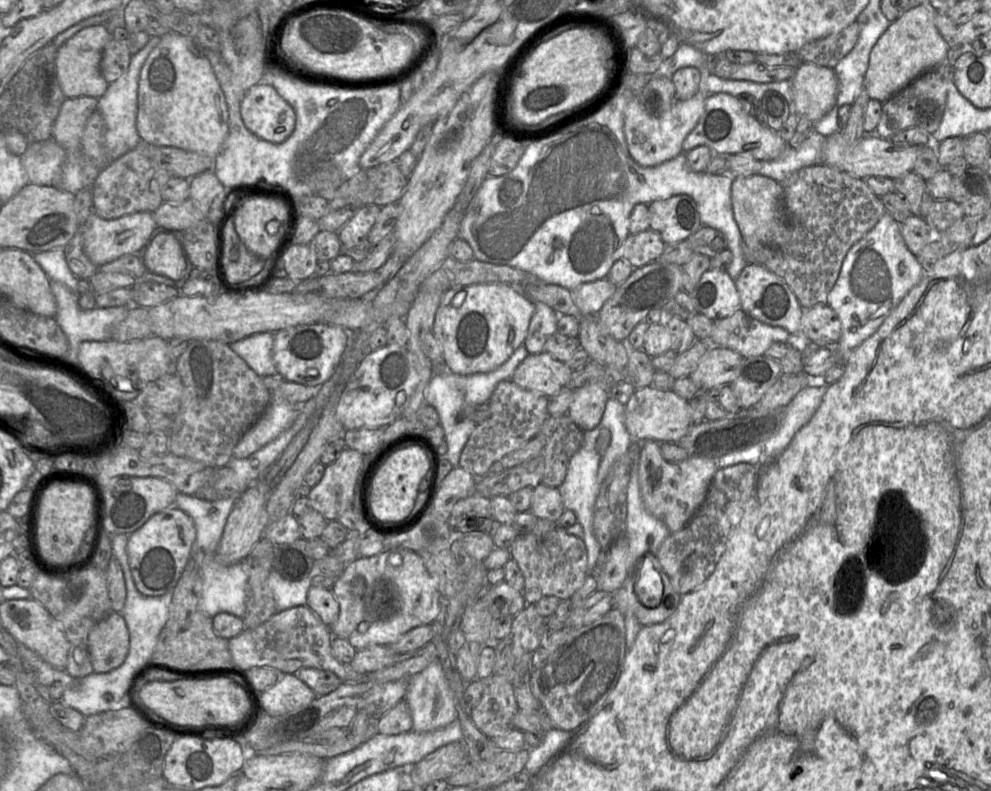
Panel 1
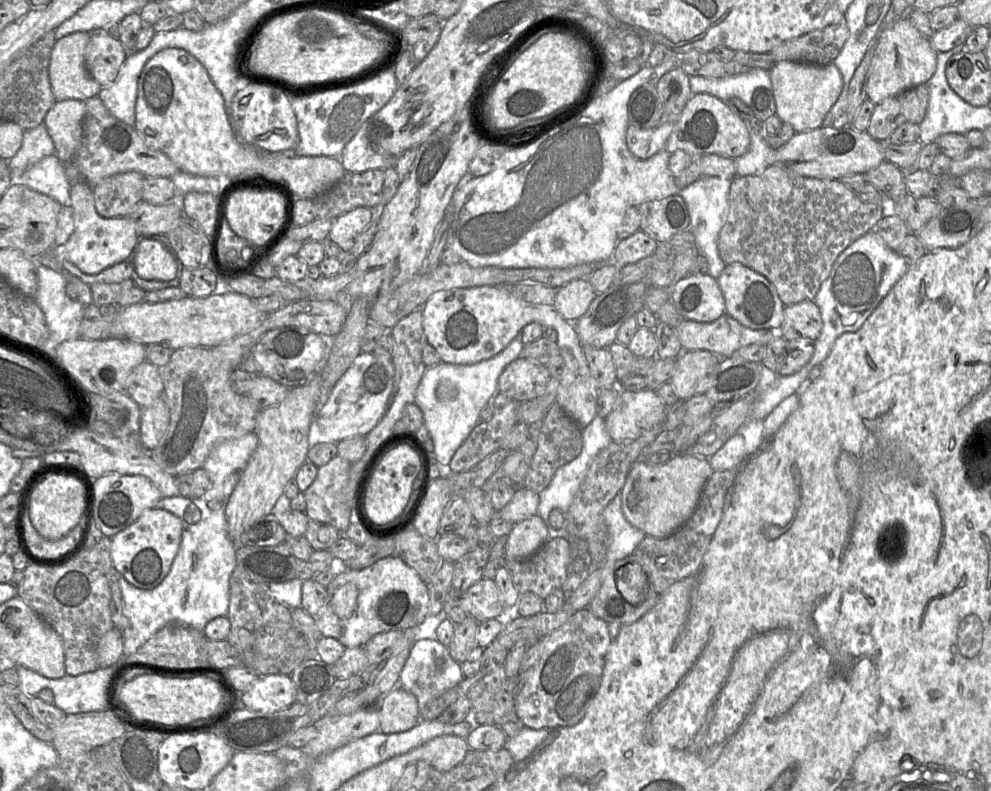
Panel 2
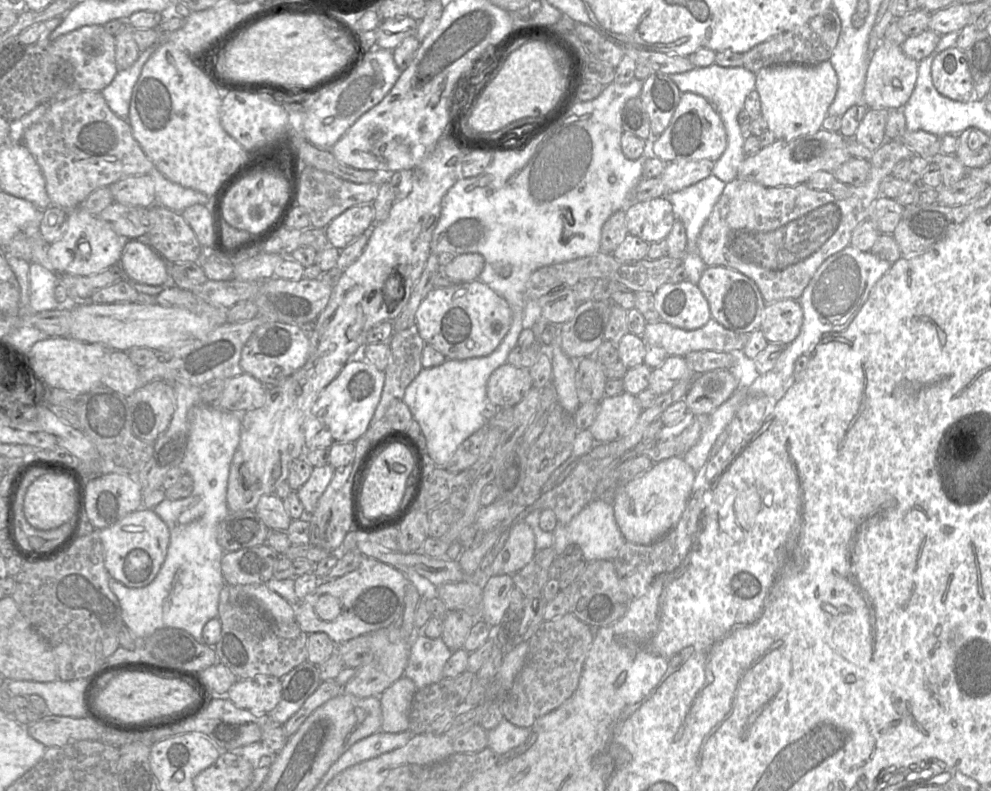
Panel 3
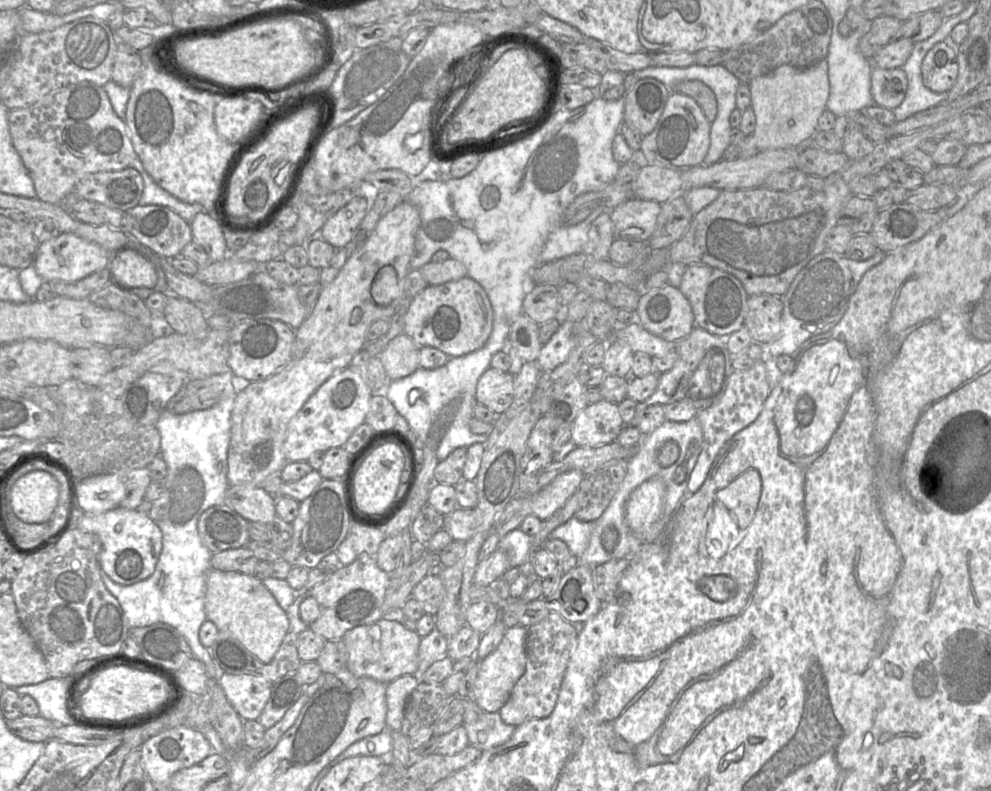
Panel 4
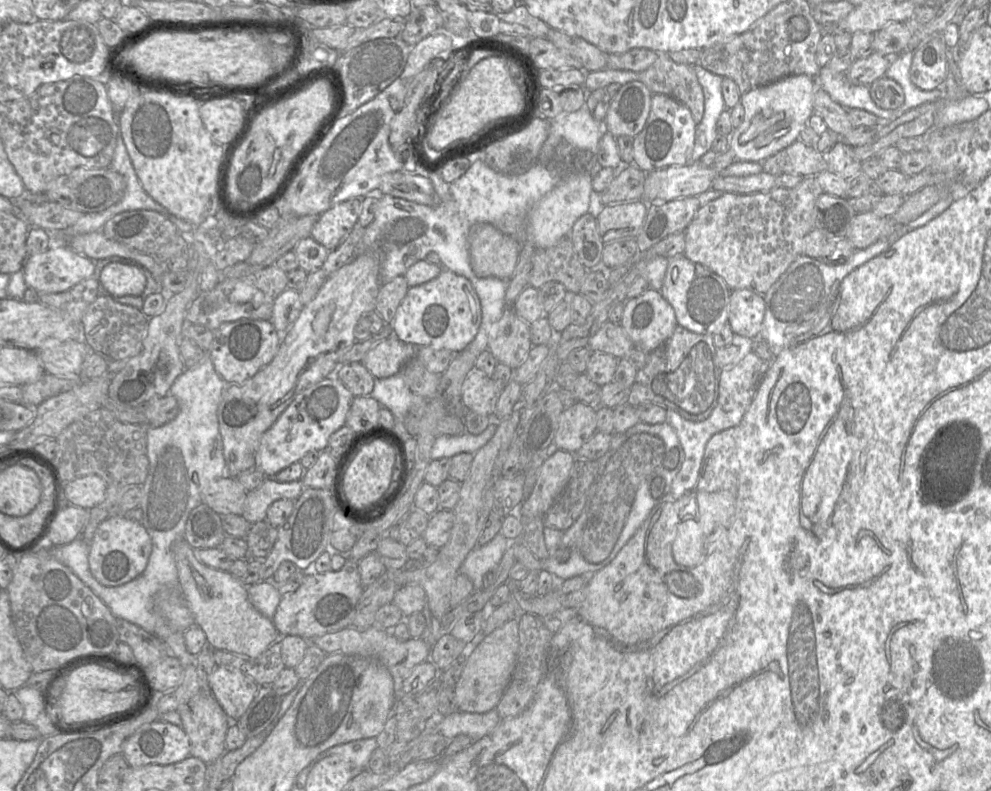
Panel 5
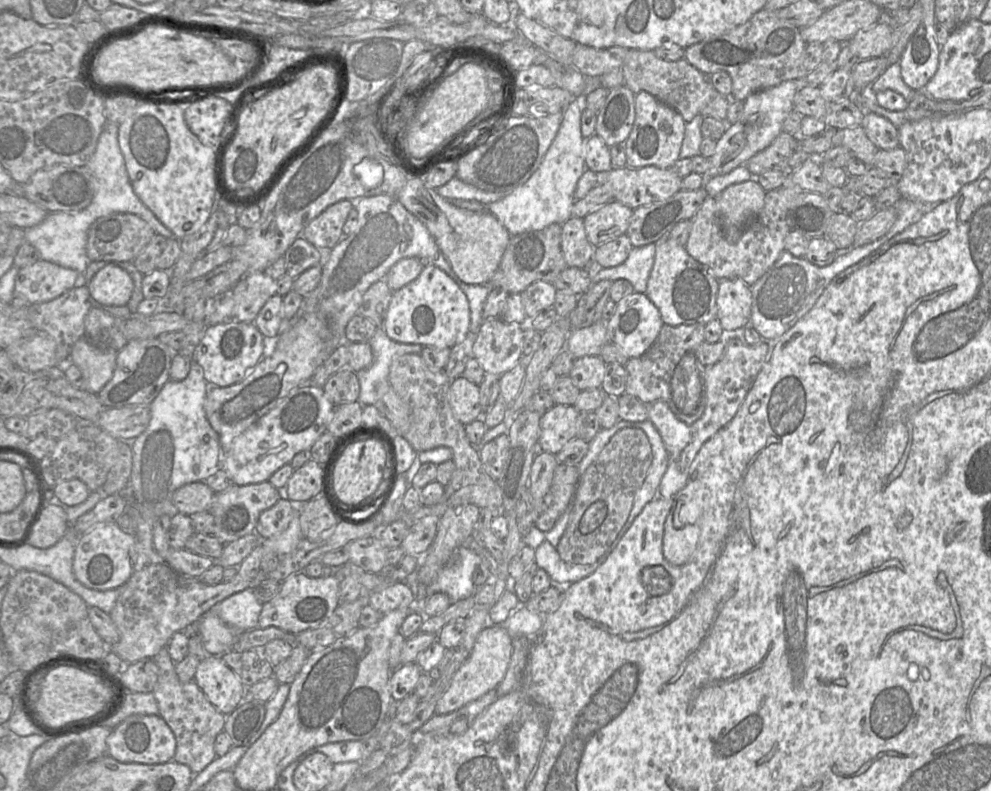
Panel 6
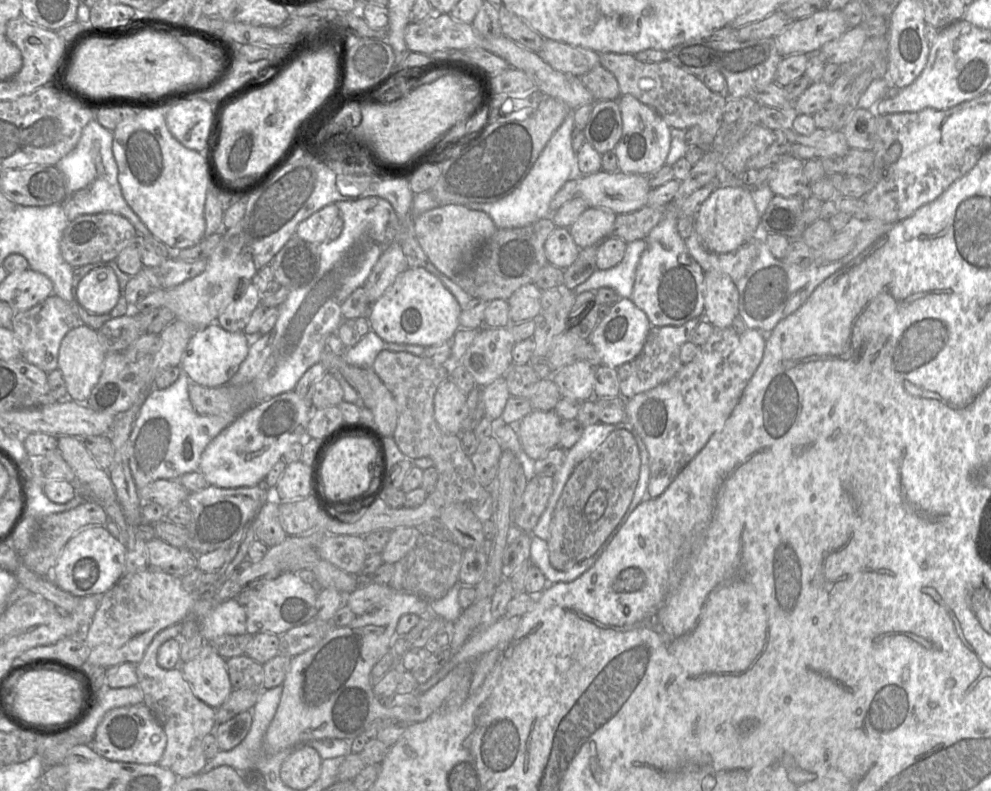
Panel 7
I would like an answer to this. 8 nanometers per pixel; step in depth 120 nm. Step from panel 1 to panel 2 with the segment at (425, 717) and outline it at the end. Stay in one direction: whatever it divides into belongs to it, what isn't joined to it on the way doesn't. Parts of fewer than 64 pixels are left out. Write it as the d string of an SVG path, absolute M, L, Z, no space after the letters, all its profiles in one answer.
M424 638L417 639L411 645L399 676L398 686L416 697L421 720L423 708L429 701L455 687L463 679L460 664L452 658L447 646L436 639Z

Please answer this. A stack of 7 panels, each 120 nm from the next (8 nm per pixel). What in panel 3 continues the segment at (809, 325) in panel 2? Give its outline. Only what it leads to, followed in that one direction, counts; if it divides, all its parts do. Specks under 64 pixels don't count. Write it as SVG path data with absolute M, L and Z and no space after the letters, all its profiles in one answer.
M784 299L767 303L759 330L770 344L789 344L802 327L803 310L798 300Z

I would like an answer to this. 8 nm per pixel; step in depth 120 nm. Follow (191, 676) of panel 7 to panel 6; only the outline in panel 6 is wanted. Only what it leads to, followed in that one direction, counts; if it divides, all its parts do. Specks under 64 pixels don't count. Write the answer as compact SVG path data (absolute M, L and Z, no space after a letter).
M210 655L201 660L194 682L209 702L225 716L243 702L246 687L221 656Z

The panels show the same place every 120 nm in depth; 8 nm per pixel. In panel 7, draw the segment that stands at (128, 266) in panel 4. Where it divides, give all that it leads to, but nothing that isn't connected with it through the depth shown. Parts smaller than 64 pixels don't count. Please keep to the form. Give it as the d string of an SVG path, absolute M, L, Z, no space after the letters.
M101 266L88 273L78 284L74 301L91 314L108 314L120 298L118 278L109 266Z

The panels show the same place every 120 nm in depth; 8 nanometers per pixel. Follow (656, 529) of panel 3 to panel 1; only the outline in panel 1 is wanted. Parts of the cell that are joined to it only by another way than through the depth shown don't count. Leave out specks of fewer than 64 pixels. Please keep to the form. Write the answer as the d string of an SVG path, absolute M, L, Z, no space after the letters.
M644 441L640 446L638 476L641 497L645 509L675 533L703 504L718 468L713 459L694 455L679 462L668 462L663 458L660 446L656 441Z

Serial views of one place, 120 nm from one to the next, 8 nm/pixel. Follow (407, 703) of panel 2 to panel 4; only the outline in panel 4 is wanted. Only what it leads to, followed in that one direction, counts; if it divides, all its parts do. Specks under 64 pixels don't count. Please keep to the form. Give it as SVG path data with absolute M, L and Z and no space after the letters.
M404 675L387 684L386 727L390 731L400 731L408 698L419 685L414 675Z

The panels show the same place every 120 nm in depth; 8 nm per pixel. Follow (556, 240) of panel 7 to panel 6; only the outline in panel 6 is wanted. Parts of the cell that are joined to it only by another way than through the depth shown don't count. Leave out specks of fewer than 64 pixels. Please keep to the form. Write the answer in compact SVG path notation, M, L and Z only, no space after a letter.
M571 217L561 224L561 250L568 267L586 269L594 259L595 247L588 241L582 218Z

